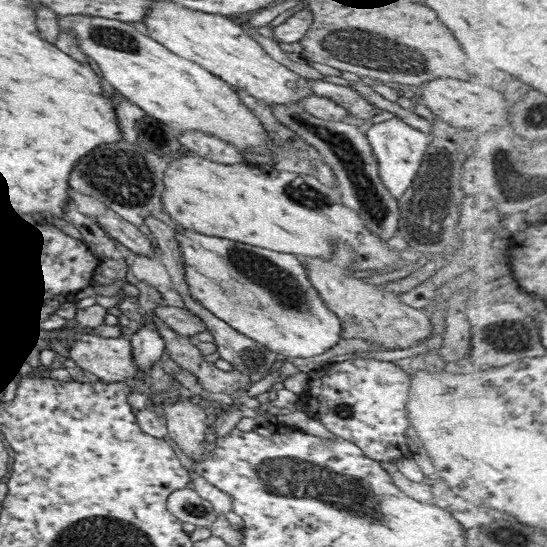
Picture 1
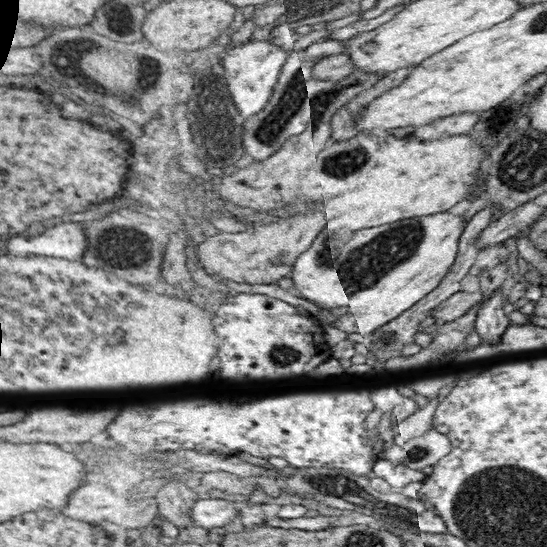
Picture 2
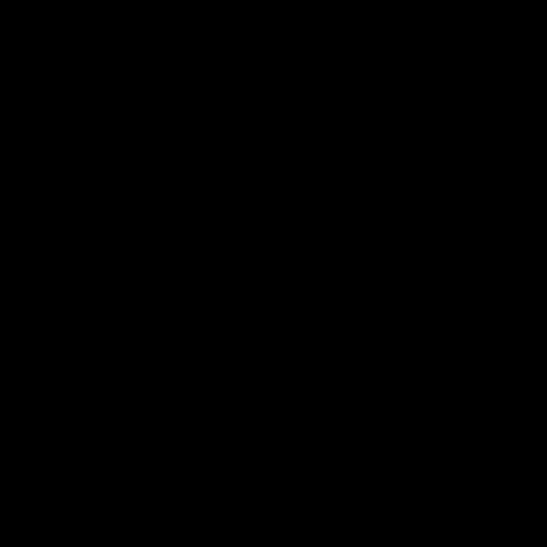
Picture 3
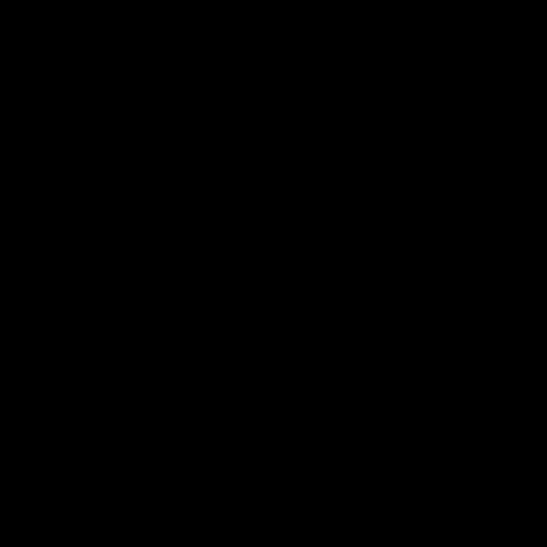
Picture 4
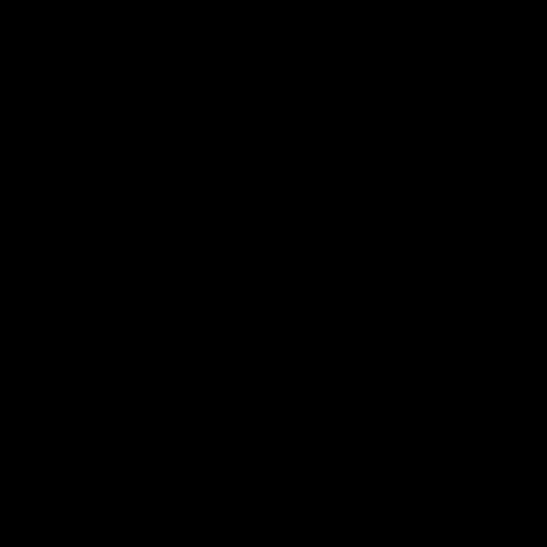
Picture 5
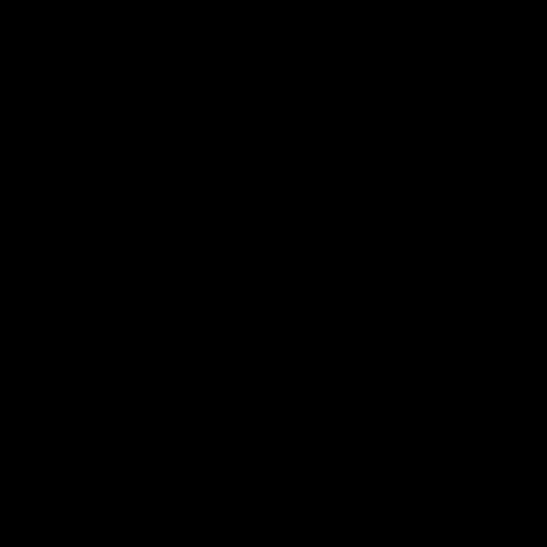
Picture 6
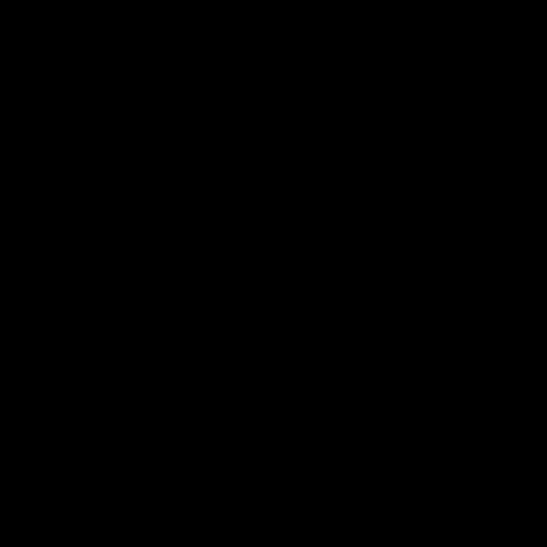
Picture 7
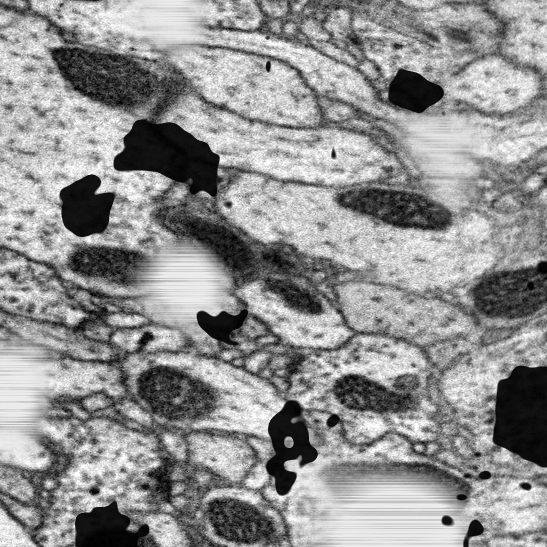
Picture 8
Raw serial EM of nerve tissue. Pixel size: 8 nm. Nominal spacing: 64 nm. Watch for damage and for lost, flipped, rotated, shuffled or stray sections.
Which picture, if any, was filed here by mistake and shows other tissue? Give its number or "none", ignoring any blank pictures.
none

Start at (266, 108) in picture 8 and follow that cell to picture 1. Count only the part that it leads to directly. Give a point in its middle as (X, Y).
(214, 41)

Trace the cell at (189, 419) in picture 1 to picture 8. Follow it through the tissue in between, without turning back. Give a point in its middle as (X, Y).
(226, 457)

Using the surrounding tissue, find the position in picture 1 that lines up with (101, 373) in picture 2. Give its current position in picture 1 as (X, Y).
(523, 450)

